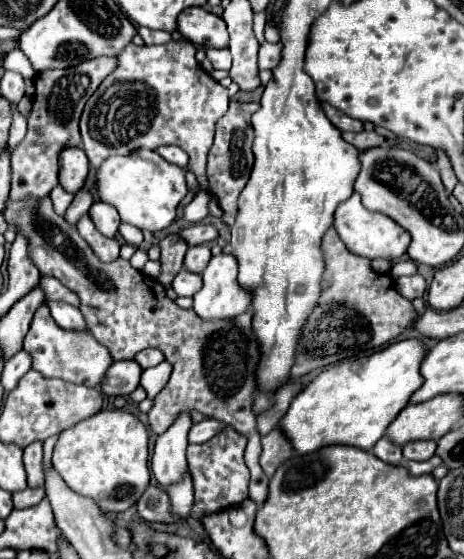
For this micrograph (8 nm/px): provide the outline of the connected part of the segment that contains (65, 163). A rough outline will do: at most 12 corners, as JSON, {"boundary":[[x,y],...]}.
{"boundary":[[81,149],[59,155],[59,183],[77,193],[89,175]]}

